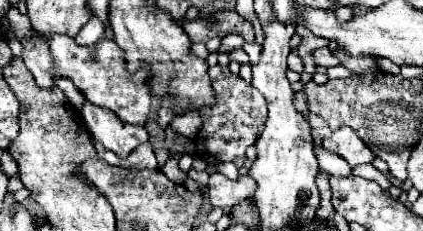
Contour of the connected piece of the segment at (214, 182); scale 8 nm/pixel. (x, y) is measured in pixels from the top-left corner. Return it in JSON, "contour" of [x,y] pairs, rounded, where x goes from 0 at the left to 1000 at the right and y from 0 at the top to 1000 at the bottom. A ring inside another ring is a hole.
{"contour":[[[501,749],[492,784],[492,861],[506,896],[520,896],[530,913],[548,905],[567,870],[577,870],[586,844],[605,827],[605,792],[591,758],[572,758],[558,784],[530,766],[525,749]]]}

